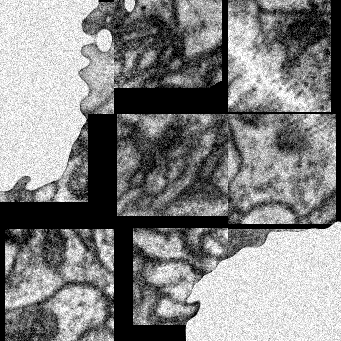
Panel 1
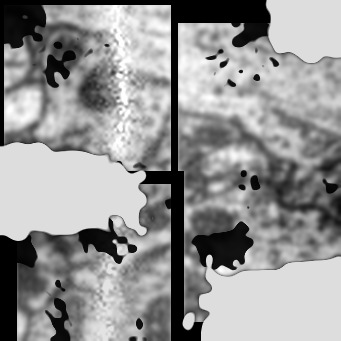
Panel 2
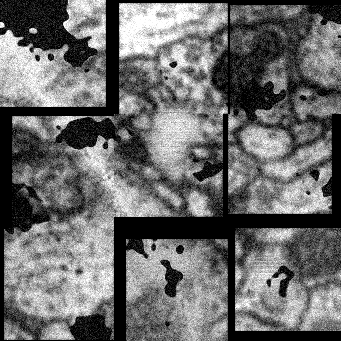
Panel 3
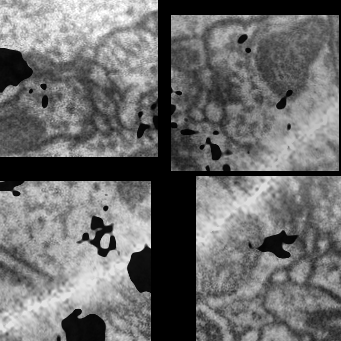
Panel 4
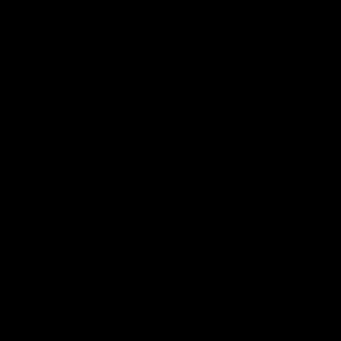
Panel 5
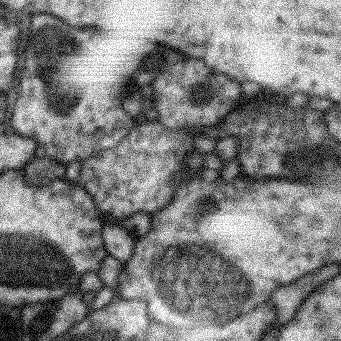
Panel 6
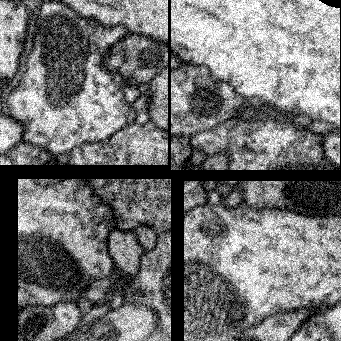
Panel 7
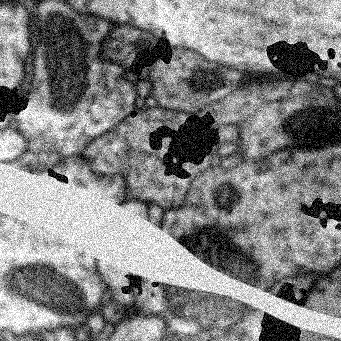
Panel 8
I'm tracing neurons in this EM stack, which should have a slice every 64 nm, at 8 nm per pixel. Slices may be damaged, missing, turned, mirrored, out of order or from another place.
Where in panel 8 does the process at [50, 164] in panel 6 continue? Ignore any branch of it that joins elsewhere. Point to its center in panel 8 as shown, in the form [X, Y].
[38, 162]

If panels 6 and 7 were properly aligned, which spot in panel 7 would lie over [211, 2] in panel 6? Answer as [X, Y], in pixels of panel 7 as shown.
[222, 12]

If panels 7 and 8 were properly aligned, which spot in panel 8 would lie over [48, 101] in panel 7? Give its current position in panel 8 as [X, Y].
[54, 104]

